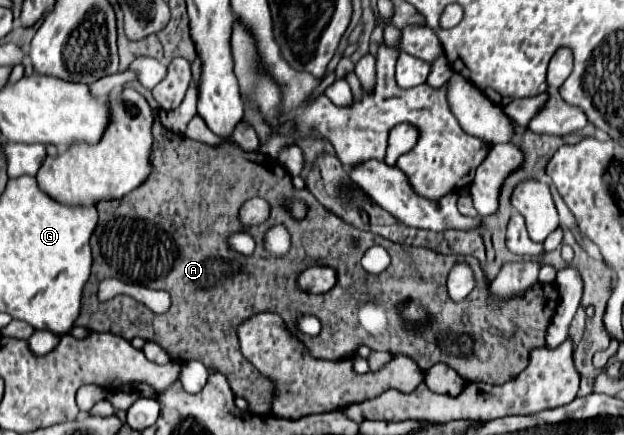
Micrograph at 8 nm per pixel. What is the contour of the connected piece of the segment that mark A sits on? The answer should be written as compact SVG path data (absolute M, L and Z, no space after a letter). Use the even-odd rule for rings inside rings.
M154 110L154 150L150 154L150 166L154 170L150 172L150 178L138 186L138 190L132 190L130 194L118 198L118 200L102 200L96 204L98 210L98 226L94 228L94 238L90 238L92 254L94 254L94 268L90 274L90 282L86 282L86 290L82 290L82 314L78 316L78 322L74 326L86 326L96 332L110 332L118 334L126 340L132 340L134 336L140 336L142 340L156 342L162 346L168 356L182 364L184 360L198 360L206 364L210 370L218 370L226 376L230 382L230 388L236 396L244 398L250 406L250 412L258 416L272 414L272 400L274 400L274 382L270 378L262 378L262 374L242 356L240 344L238 344L238 326L252 318L258 312L276 312L282 316L282 320L292 326L292 332L296 330L296 322L300 316L316 316L322 324L322 330L318 336L302 336L302 342L308 346L310 354L314 358L322 360L342 360L352 356L360 344L366 344L372 350L404 354L412 358L422 372L430 370L430 366L442 362L454 368L466 382L486 382L486 384L506 384L512 378L516 378L530 360L530 350L538 346L546 346L546 330L554 318L554 310L558 308L558 286L552 284L534 284L526 296L512 296L510 300L496 300L490 296L490 284L486 282L486 272L482 270L480 262L476 258L456 258L444 256L426 248L414 248L404 244L394 244L378 234L358 230L336 214L328 212L306 188L294 190L290 174L278 166L278 162L262 152L244 152L234 144L222 144L218 148L212 148L208 144L196 142L186 138L184 134L174 134L166 130L160 124L158 112ZM250 198L264 198L270 204L270 218L264 224L276 224L282 222L286 230L292 236L292 248L284 256L270 254L262 244L262 224L244 228L248 230L256 240L256 252L252 256L242 256L230 246L226 246L226 236L242 230L238 210L240 206ZM292 200L302 200L308 208L304 220L296 220L290 214L288 204ZM372 246L384 246L388 254L392 256L392 264L382 274L368 274L360 266L360 260L364 252ZM466 260L476 276L476 288L466 296L462 302L454 302L448 296L446 290L446 276L450 268L458 262ZM310 266L330 266L336 270L336 286L326 294L308 294L300 292L296 286L296 278L302 270ZM104 278L118 278L126 284L138 284L152 290L166 290L170 294L170 308L164 314L154 314L150 308L142 306L130 296L116 296L108 302L98 302L96 288L98 282ZM400 300L420 300L420 304L428 310L430 322L422 330L408 332L396 312L396 302ZM366 302L378 302L382 306L388 306L388 334L382 336L370 336L364 332L364 328L358 324L358 308Z

